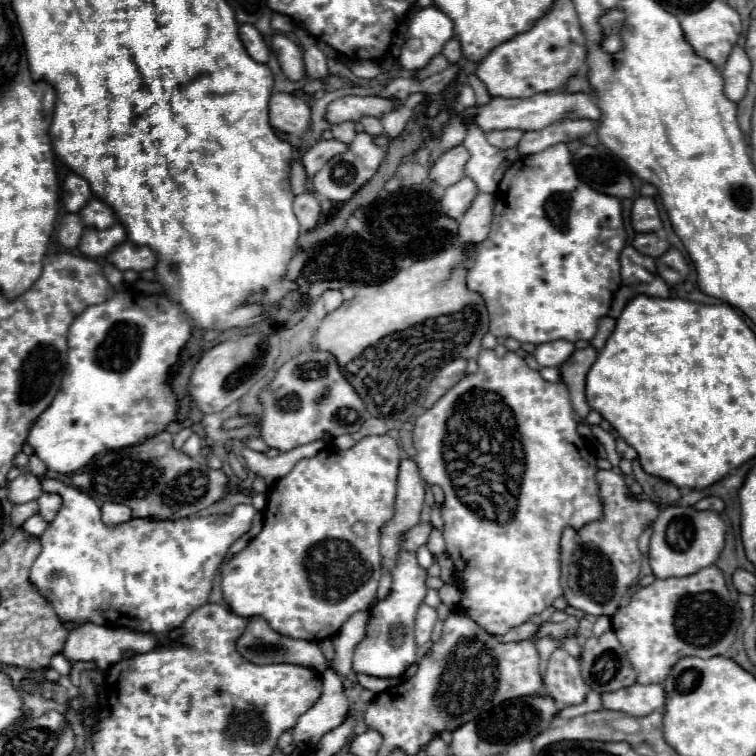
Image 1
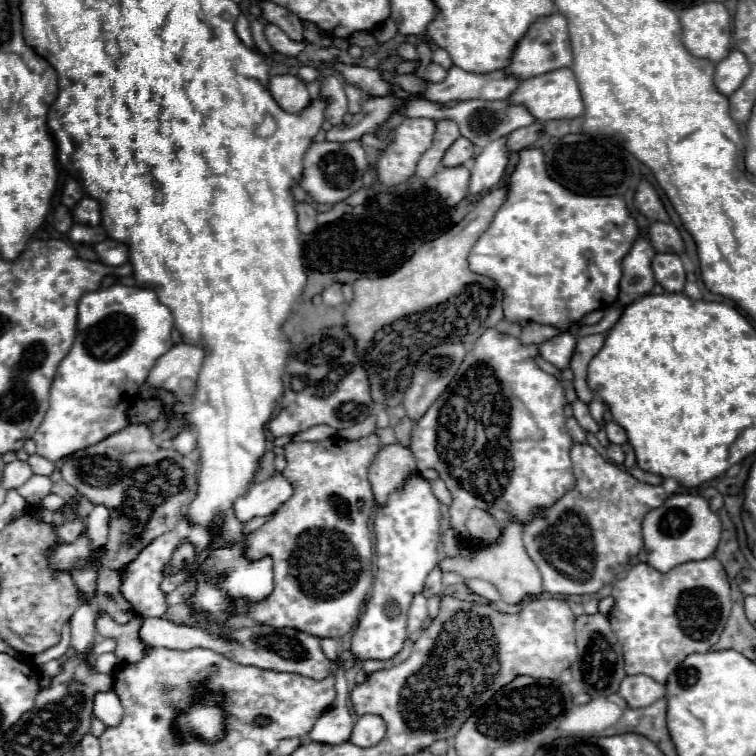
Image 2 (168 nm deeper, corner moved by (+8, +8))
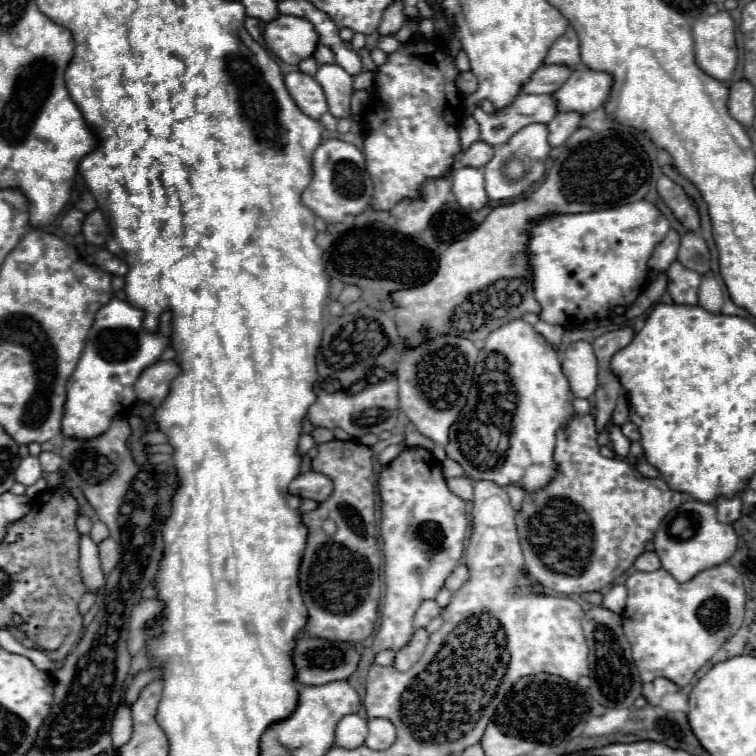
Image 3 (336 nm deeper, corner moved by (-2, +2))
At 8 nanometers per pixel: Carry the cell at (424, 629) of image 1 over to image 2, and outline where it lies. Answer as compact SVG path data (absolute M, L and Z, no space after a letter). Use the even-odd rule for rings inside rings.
M416 595L412 605L410 605L410 611L408 611L408 631L414 633L418 631L424 621L428 619L428 613L426 613L426 597L424 595Z

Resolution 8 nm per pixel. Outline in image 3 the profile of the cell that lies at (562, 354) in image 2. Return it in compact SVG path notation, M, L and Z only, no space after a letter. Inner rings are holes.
M576 341L564 349L562 371L570 383L570 391L574 393L574 397L590 399L594 395L598 387L598 365L588 341Z

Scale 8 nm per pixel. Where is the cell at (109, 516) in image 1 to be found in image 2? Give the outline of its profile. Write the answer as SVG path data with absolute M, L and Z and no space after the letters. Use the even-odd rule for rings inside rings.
M94 505L92 513L86 517L86 533L92 541L92 547L100 547L108 539L108 523L110 523L110 511L104 505Z

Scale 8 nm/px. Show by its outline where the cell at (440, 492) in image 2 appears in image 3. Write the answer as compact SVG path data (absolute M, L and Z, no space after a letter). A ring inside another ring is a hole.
M466 475L452 477L446 483L448 483L450 491L454 491L458 497L462 497L464 501L472 501L472 497L474 497L474 485L472 485L472 481Z

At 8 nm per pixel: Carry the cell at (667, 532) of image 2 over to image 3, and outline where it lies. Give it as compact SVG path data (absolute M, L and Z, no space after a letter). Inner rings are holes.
M686 501L678 509L670 511L666 519L660 523L656 535L654 535L654 551L662 561L662 567L674 575L680 583L692 579L700 571L720 565L728 561L738 545L736 533L732 525L718 523L716 519L716 507L712 503L702 501Z

